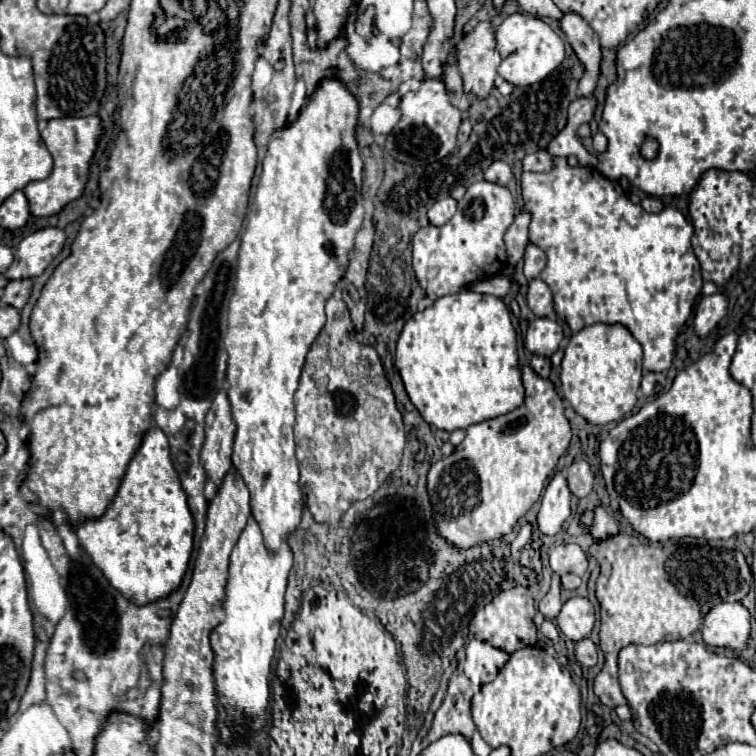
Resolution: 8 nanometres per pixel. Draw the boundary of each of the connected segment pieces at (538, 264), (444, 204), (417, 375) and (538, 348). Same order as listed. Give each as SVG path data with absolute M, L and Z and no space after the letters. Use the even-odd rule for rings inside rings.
M528 245L526 253L524 253L524 277L528 281L536 279L540 275L540 271L544 269L544 265L546 265L544 251L536 245Z
M446 197L446 199L440 199L436 201L430 209L428 209L428 221L436 227L448 223L452 219L452 215L456 213L456 201L452 197Z
M460 291L414 313L396 343L396 369L426 423L448 433L500 417L524 401L516 331L502 299Z
M538 317L530 321L528 333L526 333L526 347L530 353L540 355L540 357L550 357L552 353L558 351L560 341L564 333L562 327L546 317Z

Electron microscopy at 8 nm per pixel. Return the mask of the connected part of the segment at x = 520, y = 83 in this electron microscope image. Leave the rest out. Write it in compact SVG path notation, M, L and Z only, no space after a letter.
M528 13L508 15L496 29L496 45L498 53L502 55L498 75L516 87L526 87L542 81L564 61L564 41L552 31L550 25Z

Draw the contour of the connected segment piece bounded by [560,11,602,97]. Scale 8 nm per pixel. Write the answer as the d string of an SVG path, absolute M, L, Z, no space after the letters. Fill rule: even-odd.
M572 11L562 15L560 29L564 31L564 35L566 35L568 43L572 45L572 49L576 51L578 59L586 65L586 73L578 85L578 97L590 97L596 87L596 79L600 75L602 53L600 53L598 37L596 37L594 29L586 23L586 19Z

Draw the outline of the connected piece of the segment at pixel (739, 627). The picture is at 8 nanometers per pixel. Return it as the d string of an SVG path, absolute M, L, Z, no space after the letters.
M720 603L704 617L700 631L706 645L742 651L748 645L750 613L742 603Z

